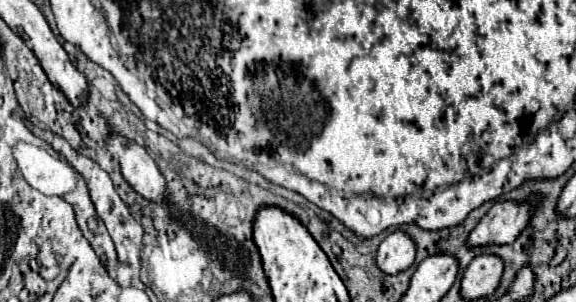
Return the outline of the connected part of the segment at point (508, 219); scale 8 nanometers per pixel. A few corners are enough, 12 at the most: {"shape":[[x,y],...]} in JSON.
{"shape":[[495,203],[469,233],[467,245],[507,245],[531,217],[531,207]]}

